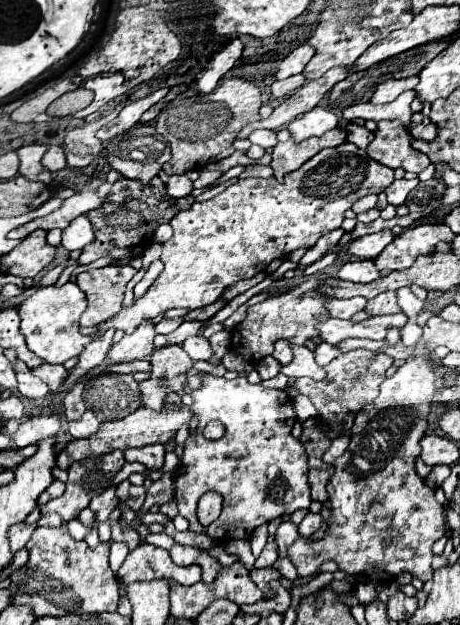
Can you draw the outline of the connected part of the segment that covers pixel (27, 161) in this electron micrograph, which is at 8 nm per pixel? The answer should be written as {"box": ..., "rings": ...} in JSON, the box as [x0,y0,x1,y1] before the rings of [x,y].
{"box":[17,144,53,184],"rings":[[[27,144],[23,148],[17,150],[19,154],[19,160],[21,160],[21,166],[19,166],[19,174],[29,178],[29,180],[35,180],[35,182],[43,182],[43,184],[51,184],[53,178],[51,178],[51,172],[47,172],[41,164],[41,158],[43,154],[47,152],[47,146],[41,146],[41,144]]]}

